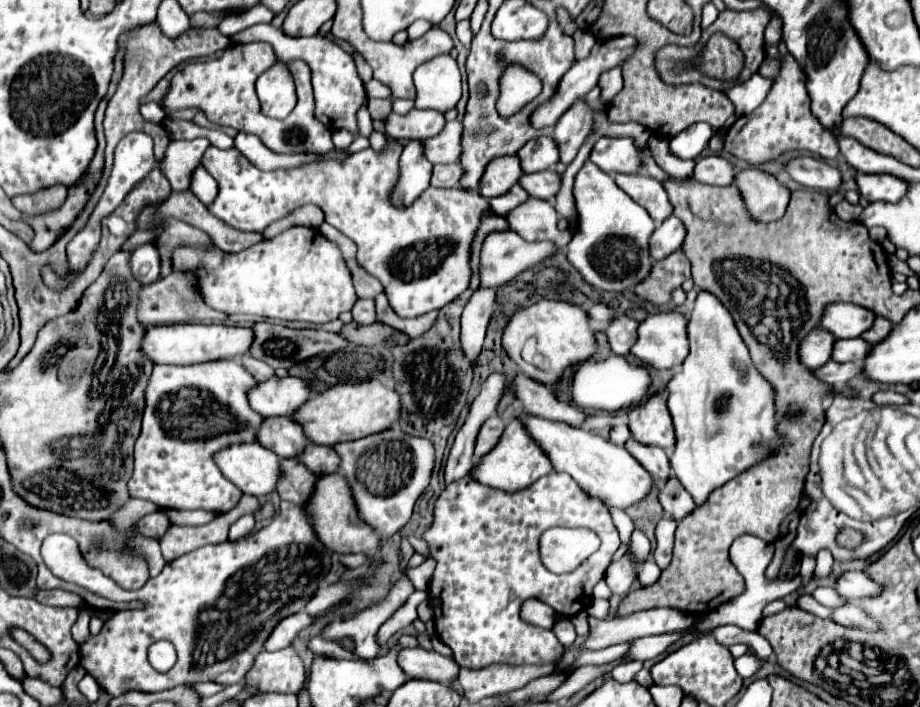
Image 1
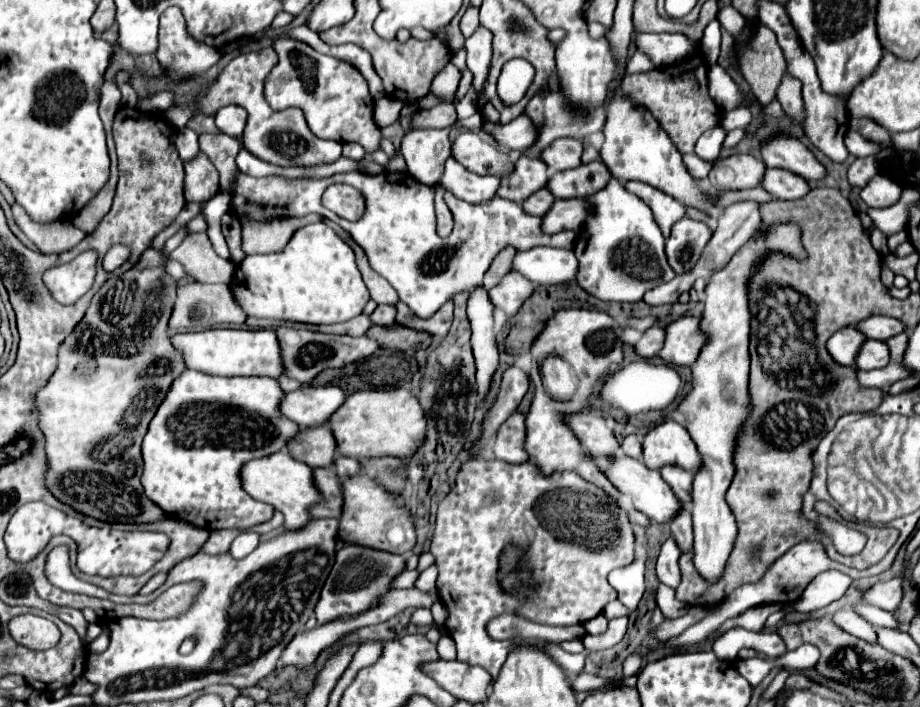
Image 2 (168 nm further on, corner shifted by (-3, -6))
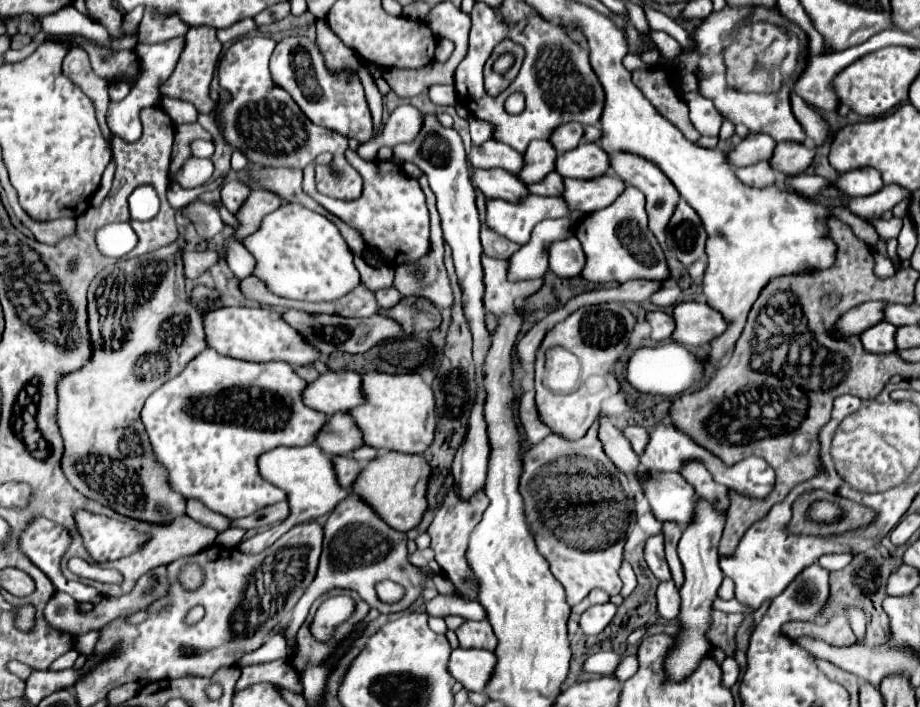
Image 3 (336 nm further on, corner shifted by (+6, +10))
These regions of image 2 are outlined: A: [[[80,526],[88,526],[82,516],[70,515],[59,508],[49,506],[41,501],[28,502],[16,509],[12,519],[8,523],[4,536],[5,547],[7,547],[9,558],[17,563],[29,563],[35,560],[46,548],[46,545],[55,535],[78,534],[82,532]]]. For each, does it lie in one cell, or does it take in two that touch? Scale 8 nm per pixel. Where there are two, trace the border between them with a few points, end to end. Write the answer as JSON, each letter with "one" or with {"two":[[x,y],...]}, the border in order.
{"A":"one"}

